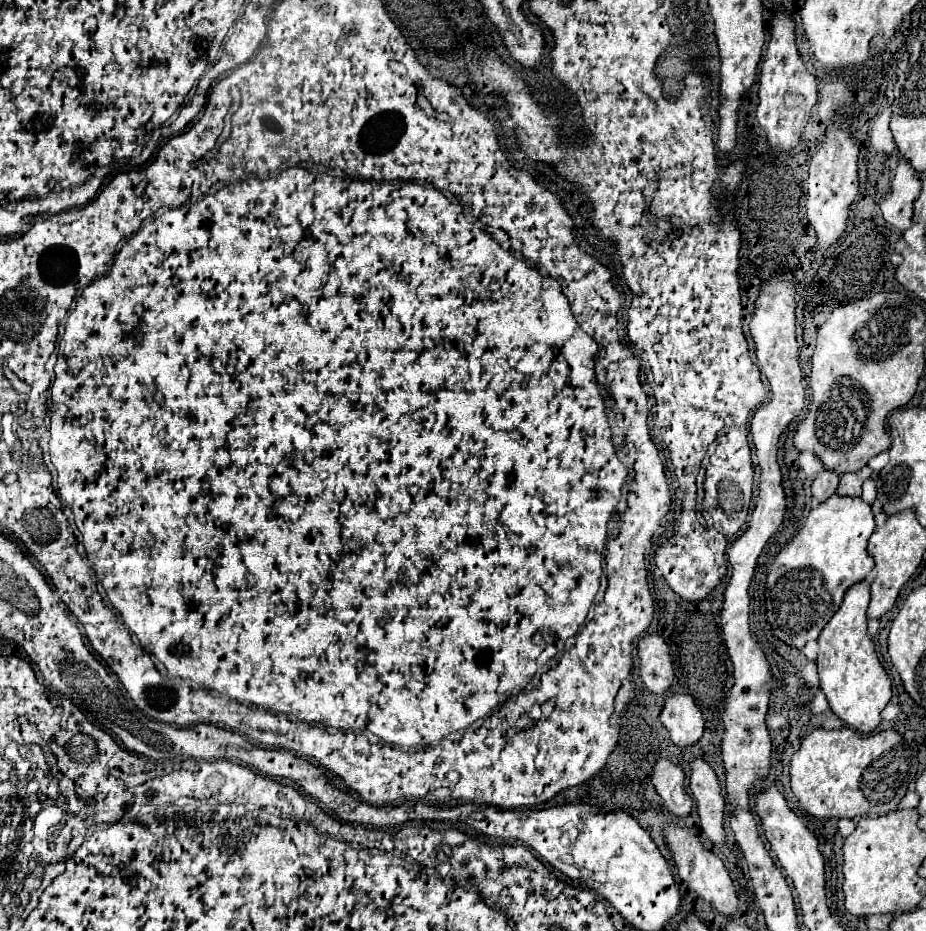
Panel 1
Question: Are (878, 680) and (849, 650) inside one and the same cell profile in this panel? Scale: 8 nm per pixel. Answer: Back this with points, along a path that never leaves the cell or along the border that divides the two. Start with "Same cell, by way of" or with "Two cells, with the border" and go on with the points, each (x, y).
Same cell, by way of (869, 660)

